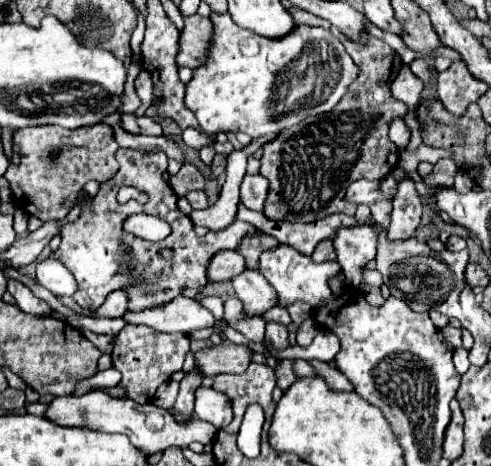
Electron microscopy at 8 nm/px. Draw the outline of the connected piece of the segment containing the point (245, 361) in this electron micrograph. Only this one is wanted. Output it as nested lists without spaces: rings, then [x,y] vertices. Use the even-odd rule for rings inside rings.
[[[221,344],[195,352],[195,364],[203,376],[213,376],[221,372],[241,374],[251,364],[253,350],[241,344]]]

